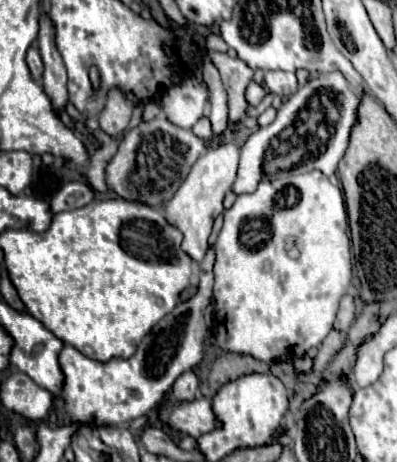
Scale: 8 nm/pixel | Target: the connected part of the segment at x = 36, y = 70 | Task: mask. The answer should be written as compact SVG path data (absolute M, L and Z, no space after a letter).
M34 47L28 49L28 53L26 53L26 63L28 63L28 69L30 69L30 77L32 77L36 83L40 83L40 79L42 79L42 71L44 71L44 65L42 65L40 53L38 53Z

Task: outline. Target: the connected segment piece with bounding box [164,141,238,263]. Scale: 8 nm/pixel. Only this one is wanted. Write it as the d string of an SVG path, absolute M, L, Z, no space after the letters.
M222 141L216 147L208 149L194 167L190 169L186 181L180 185L178 193L166 203L164 217L170 225L174 225L178 231L182 231L182 251L188 253L196 263L200 263L208 251L208 235L212 231L214 219L222 213L222 199L226 191L232 187L236 179L236 167L238 167L238 147L236 143Z

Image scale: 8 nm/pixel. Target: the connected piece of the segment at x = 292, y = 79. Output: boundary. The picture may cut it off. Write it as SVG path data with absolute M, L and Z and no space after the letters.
M268 71L264 81L266 81L268 91L272 91L274 95L280 95L280 97L292 95L298 89L298 81L292 71Z

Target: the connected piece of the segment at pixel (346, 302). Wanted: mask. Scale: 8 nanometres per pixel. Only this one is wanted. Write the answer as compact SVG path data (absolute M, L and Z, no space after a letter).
M344 295L342 301L340 301L340 311L338 311L338 317L336 317L334 329L336 329L336 331L346 331L346 329L352 325L354 317L356 317L354 299L352 299L352 295Z

